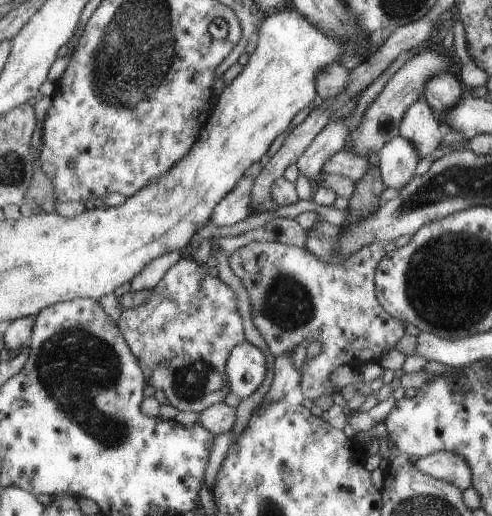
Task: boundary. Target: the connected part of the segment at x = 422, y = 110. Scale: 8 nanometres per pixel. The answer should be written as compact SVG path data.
M420 97L404 115L401 122L400 136L407 138L415 143L421 158L432 154L442 139L449 133L449 129L435 117L435 111L426 99Z

